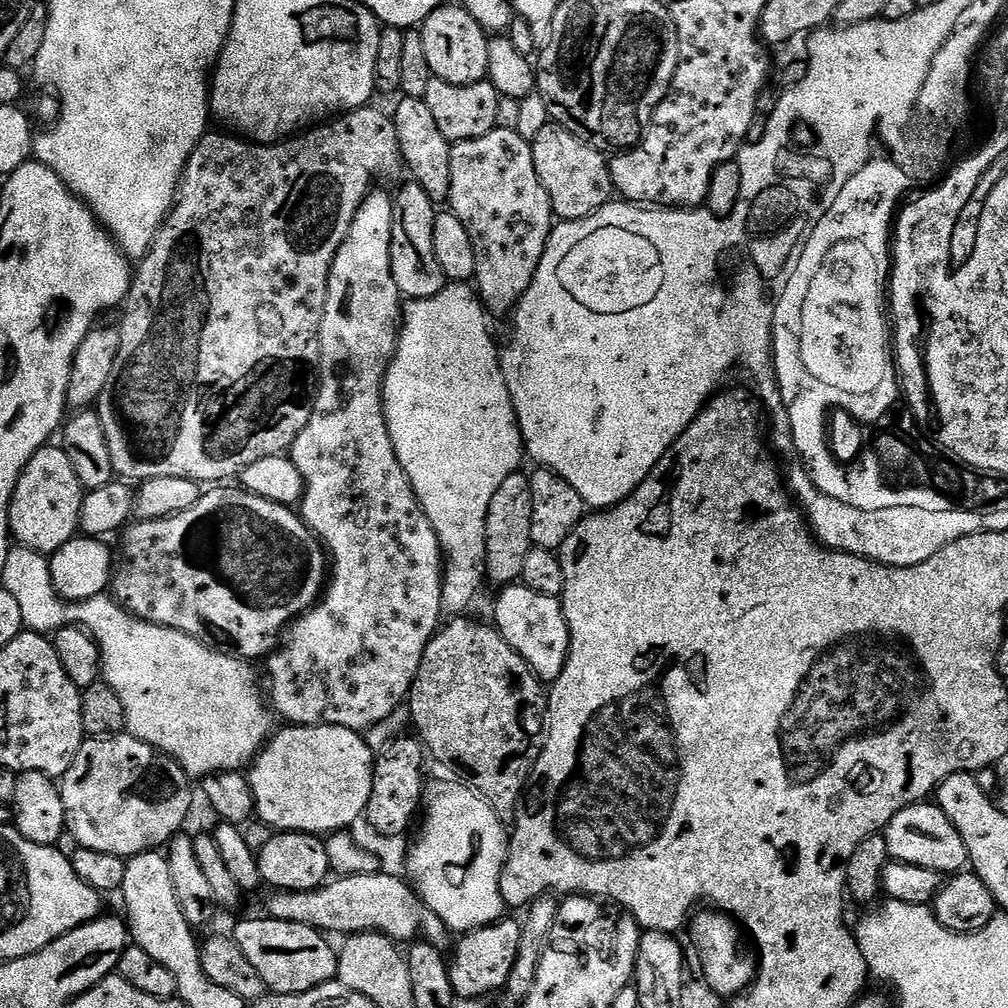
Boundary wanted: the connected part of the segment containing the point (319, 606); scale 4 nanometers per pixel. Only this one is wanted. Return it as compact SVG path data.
M373 190L362 202L362 206L358 210L358 214L354 214L354 222L350 222L350 230L346 234L346 238L342 242L342 246L338 250L338 254L332 263L330 270L330 278L328 279L328 289L326 290L326 306L322 314L322 326L320 327L320 371L318 373L318 387L316 390L316 400L312 404L312 413L310 414L310 422L306 422L306 426L302 430L302 434L298 434L298 438L294 438L290 449L290 459L294 462L294 466L298 466L298 474L302 474L304 479L304 498L298 505L299 515L303 516L304 523L314 535L320 539L320 543L324 545L324 551L330 557L330 579L327 581L326 587L319 601L312 605L303 616L296 617L291 624L288 625L282 636L282 643L277 647L276 651L271 656L267 657L266 663L263 665L264 672L268 675L268 684L266 680L266 700L270 705L273 713L277 717L280 716L292 726L311 726L313 724L325 724L326 726L346 726L350 730L364 734L368 729L374 727L376 723L382 722L390 717L395 711L402 708L402 705L408 699L408 691L412 688L414 678L418 674L418 666L422 662L422 654L426 650L426 646L436 635L442 624L440 607L442 606L442 586L444 585L444 570L442 567L442 549L438 542L438 534L434 530L434 526L430 522L430 518L426 518L426 514L422 510L422 506L418 502L416 492L412 488L411 482L408 481L406 470L402 470L402 466L398 462L398 454L394 450L394 442L388 433L388 423L384 417L384 376L388 372L388 365L392 362L392 356L396 353L396 343L400 341L400 325L402 323L402 297L398 286L392 277L392 263L390 262L390 246L392 245L392 227L394 226L394 200L391 195L387 196L384 192Z

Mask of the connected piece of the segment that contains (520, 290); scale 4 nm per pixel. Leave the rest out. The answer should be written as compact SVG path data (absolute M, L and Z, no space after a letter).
M497 127L482 138L453 143L447 203L452 213L467 226L474 242L474 288L480 302L489 313L497 312L504 316L508 312L509 315L532 285L534 274L542 262L542 254L546 250L546 242L554 227L550 194L546 194L542 182L538 182L538 170L534 170L531 143L523 140L513 129Z

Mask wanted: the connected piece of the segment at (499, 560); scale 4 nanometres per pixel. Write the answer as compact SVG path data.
M516 471L503 479L494 493L486 513L486 580L489 585L507 586L517 583L526 562L526 554L534 547L530 522L534 522L534 494L532 481L523 471Z

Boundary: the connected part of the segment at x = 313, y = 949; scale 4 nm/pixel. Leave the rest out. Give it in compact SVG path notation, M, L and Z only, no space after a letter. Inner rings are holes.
M271 918L244 920L234 931L234 939L242 954L262 974L262 982L269 993L278 996L302 994L336 979L337 949L327 935L308 924L282 922Z

